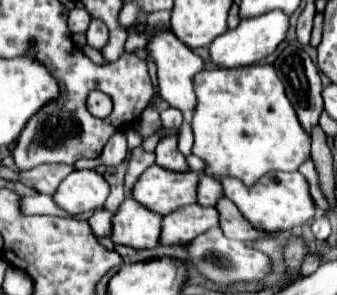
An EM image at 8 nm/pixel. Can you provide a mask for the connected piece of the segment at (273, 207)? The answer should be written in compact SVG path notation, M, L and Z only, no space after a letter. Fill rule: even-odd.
M269 172L269 176L261 176L261 180L253 184L253 188L241 184L241 180L233 180L227 176L225 180L217 176L213 178L223 186L225 196L235 202L235 206L241 210L245 220L249 220L249 224L253 224L253 228L257 230L269 234L277 230L291 230L295 226L305 224L315 214L315 204L309 196L309 184L305 176L301 176L299 172Z

